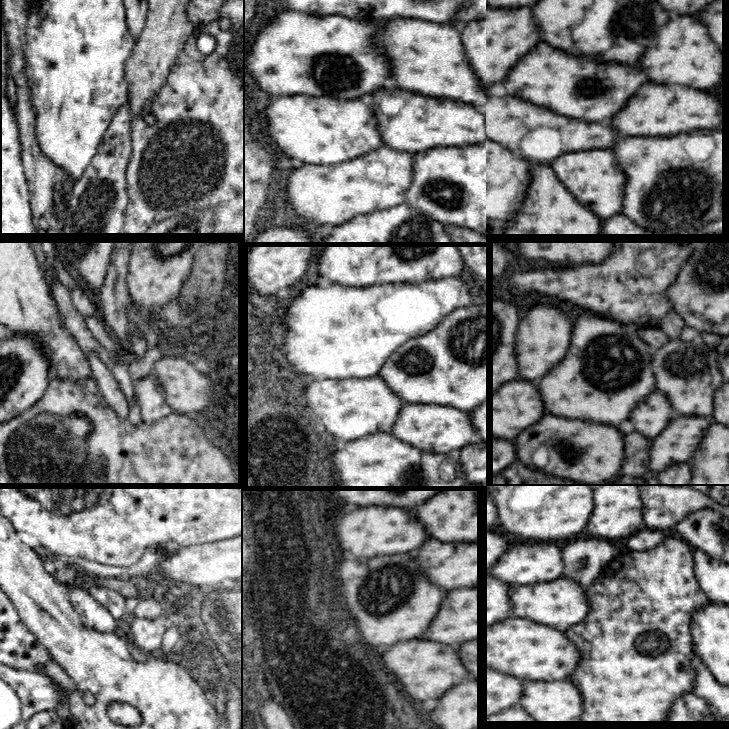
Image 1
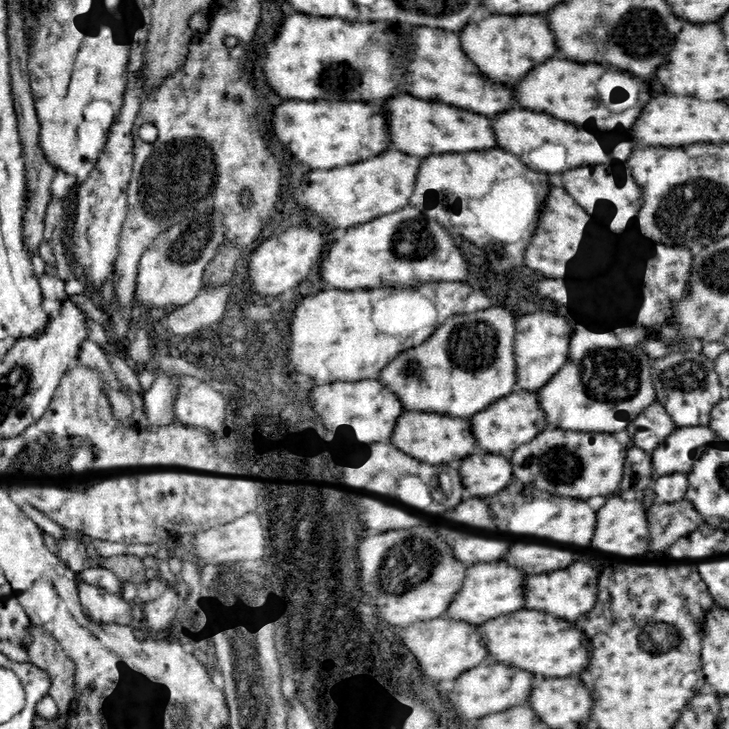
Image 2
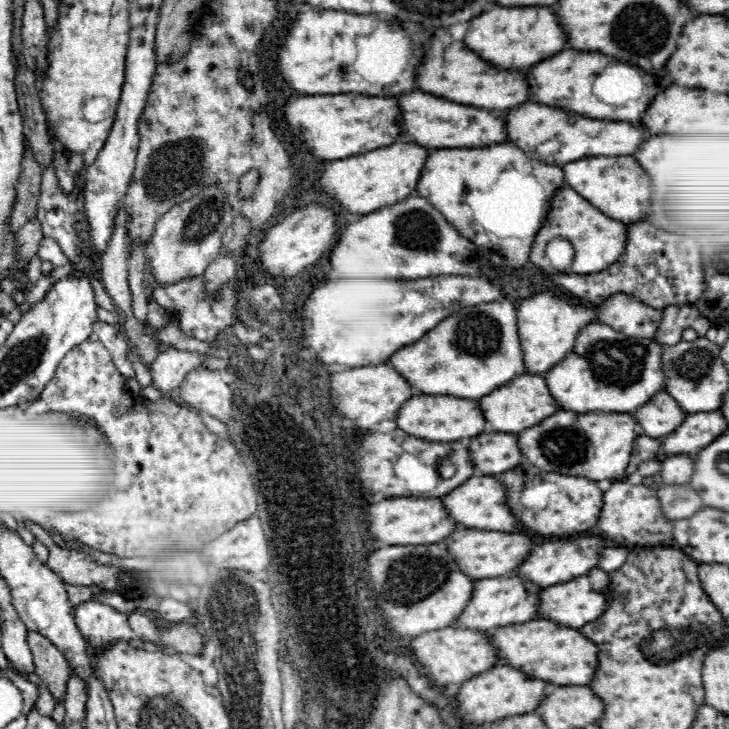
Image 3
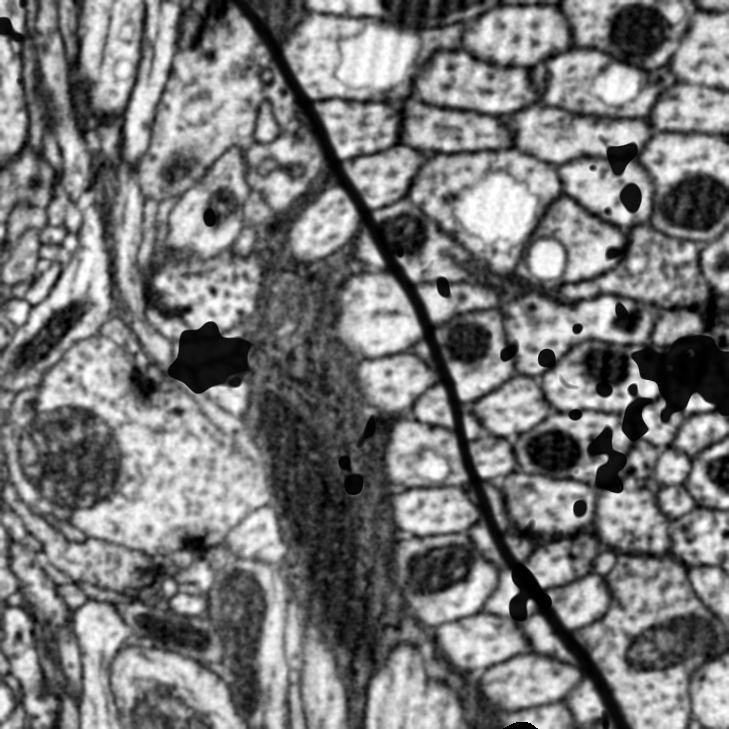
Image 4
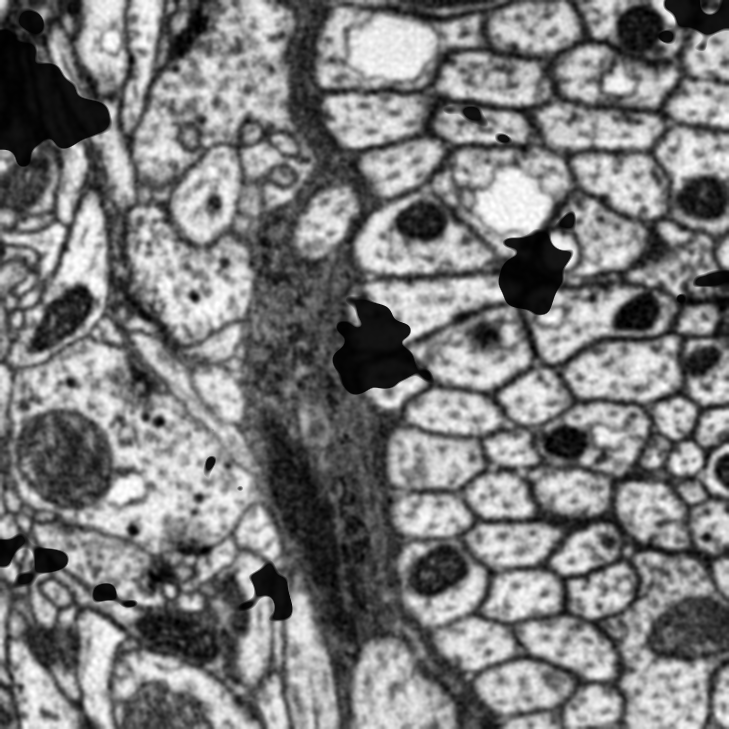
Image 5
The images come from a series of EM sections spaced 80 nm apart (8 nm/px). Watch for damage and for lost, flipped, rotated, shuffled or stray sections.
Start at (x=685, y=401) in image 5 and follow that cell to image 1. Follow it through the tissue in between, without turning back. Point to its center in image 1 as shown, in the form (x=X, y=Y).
(x=650, y=418)

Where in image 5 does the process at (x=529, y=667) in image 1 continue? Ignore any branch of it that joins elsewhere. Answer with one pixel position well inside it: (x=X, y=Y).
(x=570, y=643)

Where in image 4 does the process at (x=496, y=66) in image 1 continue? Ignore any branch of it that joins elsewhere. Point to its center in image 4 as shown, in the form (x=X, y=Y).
(x=509, y=36)

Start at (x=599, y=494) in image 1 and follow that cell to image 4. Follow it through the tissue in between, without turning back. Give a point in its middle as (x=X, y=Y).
(x=629, y=521)

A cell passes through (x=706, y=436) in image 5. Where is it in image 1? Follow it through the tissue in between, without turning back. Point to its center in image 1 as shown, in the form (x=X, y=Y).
(x=675, y=445)

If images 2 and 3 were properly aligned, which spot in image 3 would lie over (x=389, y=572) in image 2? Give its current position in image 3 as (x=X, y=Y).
(x=387, y=587)

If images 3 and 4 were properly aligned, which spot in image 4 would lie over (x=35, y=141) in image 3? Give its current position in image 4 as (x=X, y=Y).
(x=44, y=136)

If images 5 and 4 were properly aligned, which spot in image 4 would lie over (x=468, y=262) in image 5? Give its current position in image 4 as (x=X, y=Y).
(x=453, y=270)

